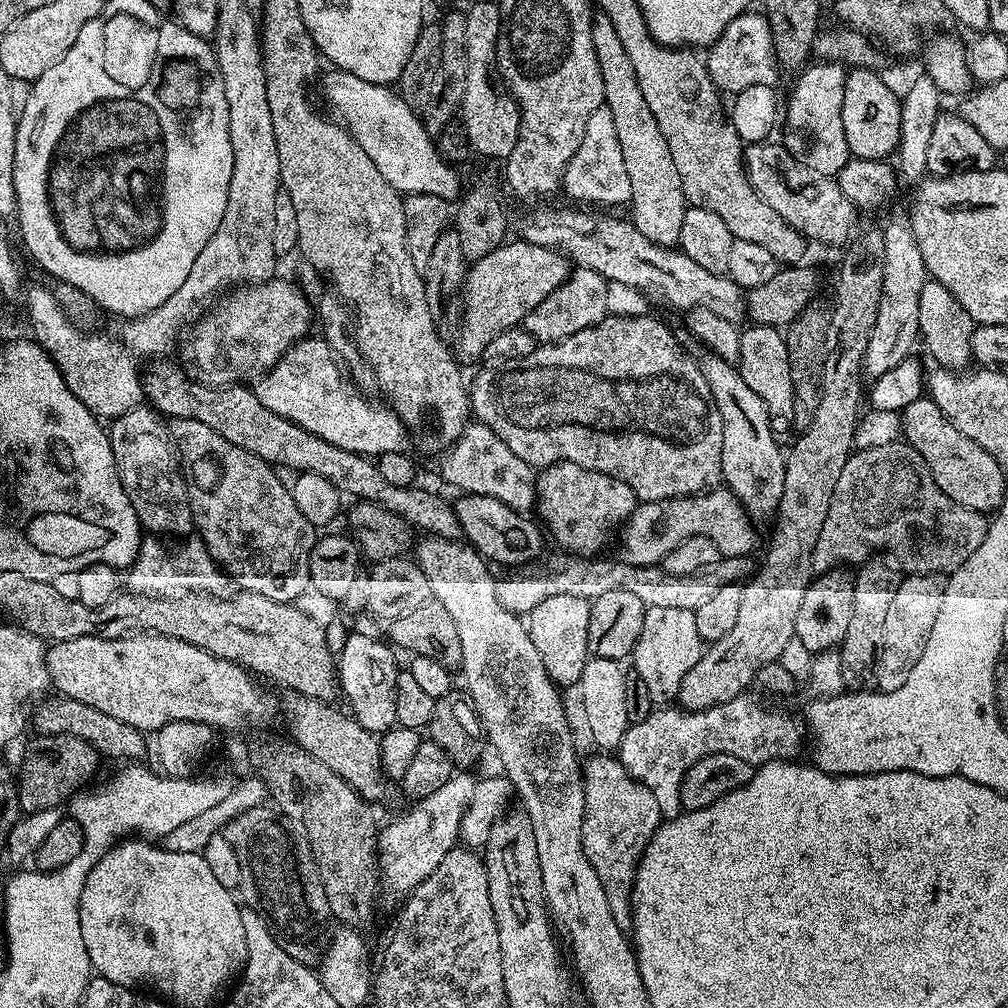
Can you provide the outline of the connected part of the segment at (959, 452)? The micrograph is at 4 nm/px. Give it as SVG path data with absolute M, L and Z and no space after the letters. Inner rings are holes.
M919 398L902 411L902 436L920 455L929 476L954 502L975 512L991 513L1006 498L1004 492L1005 469L982 446L970 442L947 418L937 410L931 399Z

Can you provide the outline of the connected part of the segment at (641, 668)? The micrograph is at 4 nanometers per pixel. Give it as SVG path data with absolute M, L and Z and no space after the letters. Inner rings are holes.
M654 606L645 611L642 618L642 634L630 657L634 670L646 682L653 705L664 706L675 701L680 694L682 678L690 674L694 662L698 662L705 651L705 641L698 634L698 622L694 612L673 610L666 606Z

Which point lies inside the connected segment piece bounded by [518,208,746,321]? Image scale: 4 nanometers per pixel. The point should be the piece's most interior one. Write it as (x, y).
(615, 248)

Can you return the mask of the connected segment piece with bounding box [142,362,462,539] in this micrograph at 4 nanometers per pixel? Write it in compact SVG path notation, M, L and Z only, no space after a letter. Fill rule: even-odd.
M158 362L142 376L144 400L163 417L203 422L216 433L222 434L232 445L246 449L274 466L324 477L341 493L352 494L364 502L380 504L402 517L411 527L421 527L429 535L441 539L457 539L461 535L462 529L450 502L448 504L438 495L420 489L420 486L406 488L386 482L375 461L361 457L356 452L342 450L302 430L291 420L284 420L280 415L266 410L255 391L245 385L209 386L190 379L183 369L174 366Z

